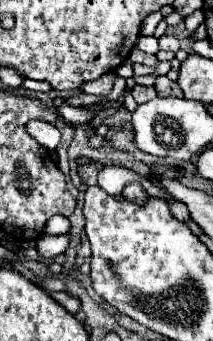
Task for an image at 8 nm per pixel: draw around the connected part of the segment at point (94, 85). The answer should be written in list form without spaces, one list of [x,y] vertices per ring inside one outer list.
[[[105,74],[103,78],[97,78],[97,80],[83,84],[81,92],[83,94],[95,94],[95,96],[109,96],[109,92],[113,88],[113,80],[115,80],[115,74]]]

